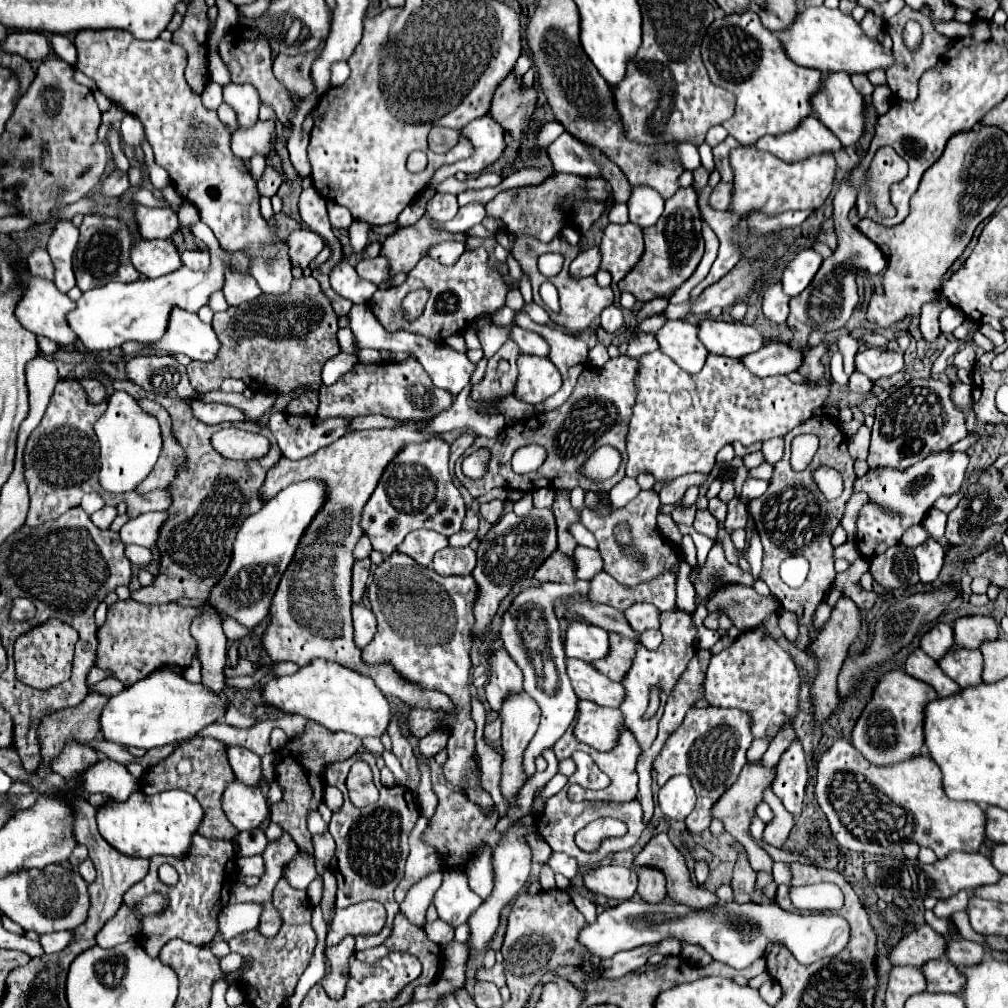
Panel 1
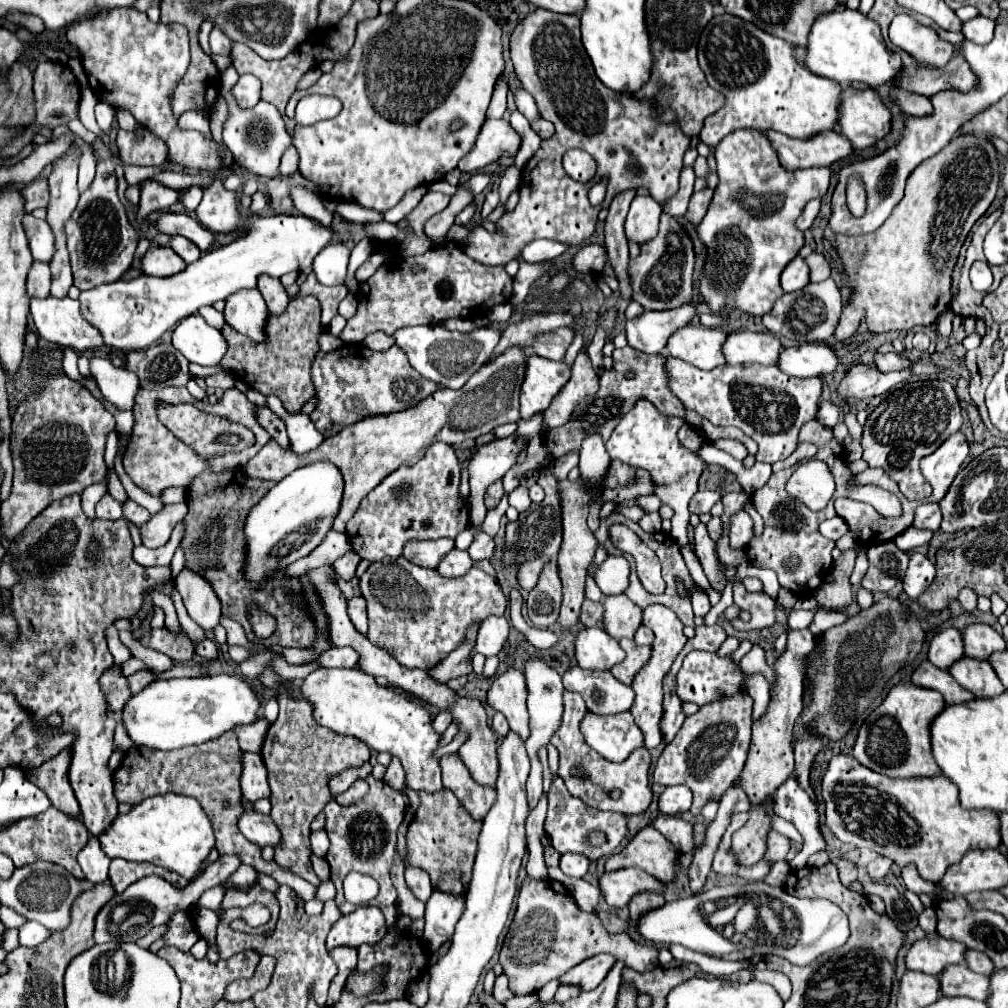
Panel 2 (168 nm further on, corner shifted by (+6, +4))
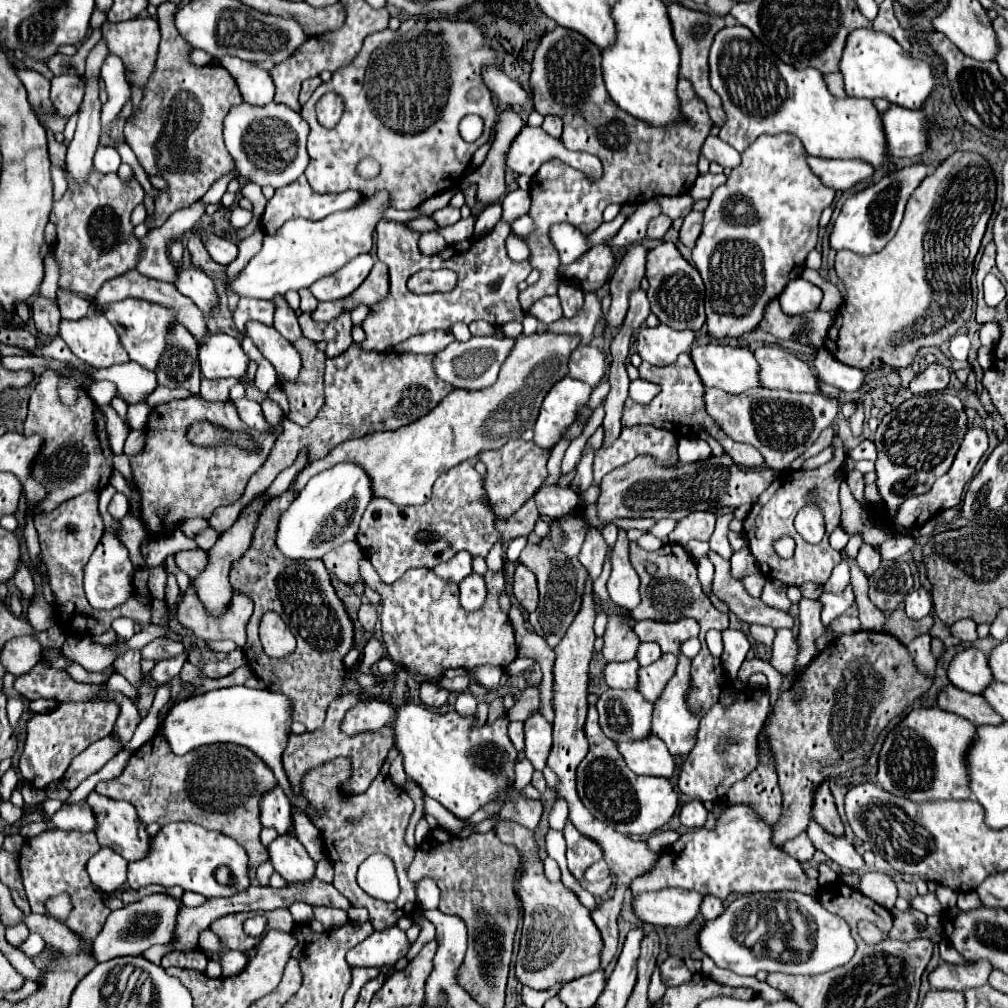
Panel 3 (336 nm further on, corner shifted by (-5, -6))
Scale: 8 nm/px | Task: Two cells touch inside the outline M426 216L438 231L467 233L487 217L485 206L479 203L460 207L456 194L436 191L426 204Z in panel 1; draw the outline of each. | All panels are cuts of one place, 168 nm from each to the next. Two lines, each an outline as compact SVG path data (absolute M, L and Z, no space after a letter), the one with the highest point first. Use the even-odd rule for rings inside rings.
M436 191L426 204L426 216L431 221L448 221L456 216L459 209L456 194Z
M473 203L460 207L456 216L451 220L433 221L433 226L438 231L445 231L447 233L467 233L470 228L482 223L482 220L486 217L485 206Z

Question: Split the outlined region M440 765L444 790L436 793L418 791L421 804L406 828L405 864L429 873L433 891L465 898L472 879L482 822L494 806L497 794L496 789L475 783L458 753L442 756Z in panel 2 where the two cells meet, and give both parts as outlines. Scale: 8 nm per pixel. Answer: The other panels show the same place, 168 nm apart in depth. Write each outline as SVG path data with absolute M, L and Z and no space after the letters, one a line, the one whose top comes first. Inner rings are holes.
M458 753L442 756L440 765L444 789L453 791L473 820L484 822L497 798L496 789L476 784Z
M444 789L436 793L418 791L418 795L421 804L414 811L414 818L412 818L409 827L406 828L405 864L423 868L429 873L433 891L465 898L472 879L472 870L478 849L478 838L482 829L482 822L472 819L472 816L469 815L469 812L465 810L451 790Z

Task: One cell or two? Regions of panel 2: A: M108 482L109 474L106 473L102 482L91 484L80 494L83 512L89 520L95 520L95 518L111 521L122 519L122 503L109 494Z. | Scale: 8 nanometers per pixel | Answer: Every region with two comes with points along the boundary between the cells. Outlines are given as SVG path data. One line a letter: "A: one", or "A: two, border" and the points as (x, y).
A: two, border (107, 492), (96, 502), (95, 515), (97, 517)

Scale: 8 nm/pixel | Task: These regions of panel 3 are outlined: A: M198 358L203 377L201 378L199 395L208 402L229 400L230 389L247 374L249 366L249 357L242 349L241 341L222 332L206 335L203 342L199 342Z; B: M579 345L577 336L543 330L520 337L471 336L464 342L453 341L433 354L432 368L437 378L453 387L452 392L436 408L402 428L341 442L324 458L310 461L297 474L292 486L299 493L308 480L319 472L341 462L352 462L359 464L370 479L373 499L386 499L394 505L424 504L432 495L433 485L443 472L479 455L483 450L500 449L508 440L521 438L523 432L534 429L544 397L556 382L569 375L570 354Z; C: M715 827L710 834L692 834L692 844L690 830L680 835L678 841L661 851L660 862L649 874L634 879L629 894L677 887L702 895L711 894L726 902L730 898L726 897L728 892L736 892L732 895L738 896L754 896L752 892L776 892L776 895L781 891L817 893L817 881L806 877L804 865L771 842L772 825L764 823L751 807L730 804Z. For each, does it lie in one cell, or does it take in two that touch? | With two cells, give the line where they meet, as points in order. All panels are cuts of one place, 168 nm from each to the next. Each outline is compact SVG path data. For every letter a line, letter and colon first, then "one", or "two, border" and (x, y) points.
A: two, border (203, 377), (234, 377), (238, 379)
B: two, border (517, 337), (497, 373), (495, 381), (491, 385), (477, 390), (453, 388)
C: one

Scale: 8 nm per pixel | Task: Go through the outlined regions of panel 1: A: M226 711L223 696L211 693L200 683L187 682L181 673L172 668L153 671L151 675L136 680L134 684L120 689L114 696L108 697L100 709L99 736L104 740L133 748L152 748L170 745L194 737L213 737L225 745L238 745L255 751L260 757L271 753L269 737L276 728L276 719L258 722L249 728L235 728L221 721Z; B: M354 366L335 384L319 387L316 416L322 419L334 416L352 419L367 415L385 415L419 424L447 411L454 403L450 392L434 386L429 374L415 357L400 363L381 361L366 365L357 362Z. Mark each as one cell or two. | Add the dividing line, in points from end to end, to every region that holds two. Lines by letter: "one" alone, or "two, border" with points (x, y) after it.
A: two, border (220, 720), (205, 725), (196, 736)
B: one

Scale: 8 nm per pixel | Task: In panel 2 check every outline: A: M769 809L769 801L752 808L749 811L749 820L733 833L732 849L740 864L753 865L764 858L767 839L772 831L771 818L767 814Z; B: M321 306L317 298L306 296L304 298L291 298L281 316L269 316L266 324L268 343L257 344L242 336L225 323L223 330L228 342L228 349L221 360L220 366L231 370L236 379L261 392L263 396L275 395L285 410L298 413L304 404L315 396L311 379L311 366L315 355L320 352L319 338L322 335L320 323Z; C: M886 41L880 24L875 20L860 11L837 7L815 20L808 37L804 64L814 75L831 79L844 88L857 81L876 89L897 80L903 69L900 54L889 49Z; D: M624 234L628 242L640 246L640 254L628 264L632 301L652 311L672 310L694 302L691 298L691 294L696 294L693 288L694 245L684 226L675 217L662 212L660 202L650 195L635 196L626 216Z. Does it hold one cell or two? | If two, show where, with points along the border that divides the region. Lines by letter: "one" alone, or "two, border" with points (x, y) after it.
A: one
B: one
C: one
D: two, border (662, 212), (659, 216), (656, 234), (640, 247)

